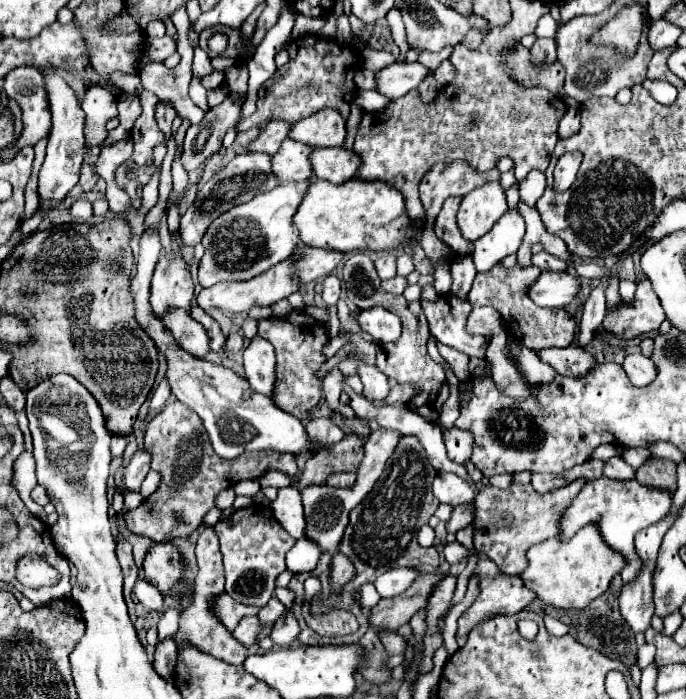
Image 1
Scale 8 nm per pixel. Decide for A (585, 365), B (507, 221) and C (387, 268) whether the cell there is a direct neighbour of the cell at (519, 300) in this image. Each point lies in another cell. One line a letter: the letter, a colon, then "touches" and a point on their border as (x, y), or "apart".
A: touches (554, 347)
B: touches (490, 269)
C: apart

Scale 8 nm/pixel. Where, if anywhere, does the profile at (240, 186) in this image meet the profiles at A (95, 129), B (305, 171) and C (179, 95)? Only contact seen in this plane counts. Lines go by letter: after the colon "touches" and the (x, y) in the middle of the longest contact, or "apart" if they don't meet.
A: apart
B: touches (272, 170)
C: apart

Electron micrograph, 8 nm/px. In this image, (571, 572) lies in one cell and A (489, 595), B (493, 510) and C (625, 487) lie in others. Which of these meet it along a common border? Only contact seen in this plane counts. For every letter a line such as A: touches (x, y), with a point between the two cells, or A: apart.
A: touches (527, 586)
B: touches (534, 545)
C: touches (604, 542)

